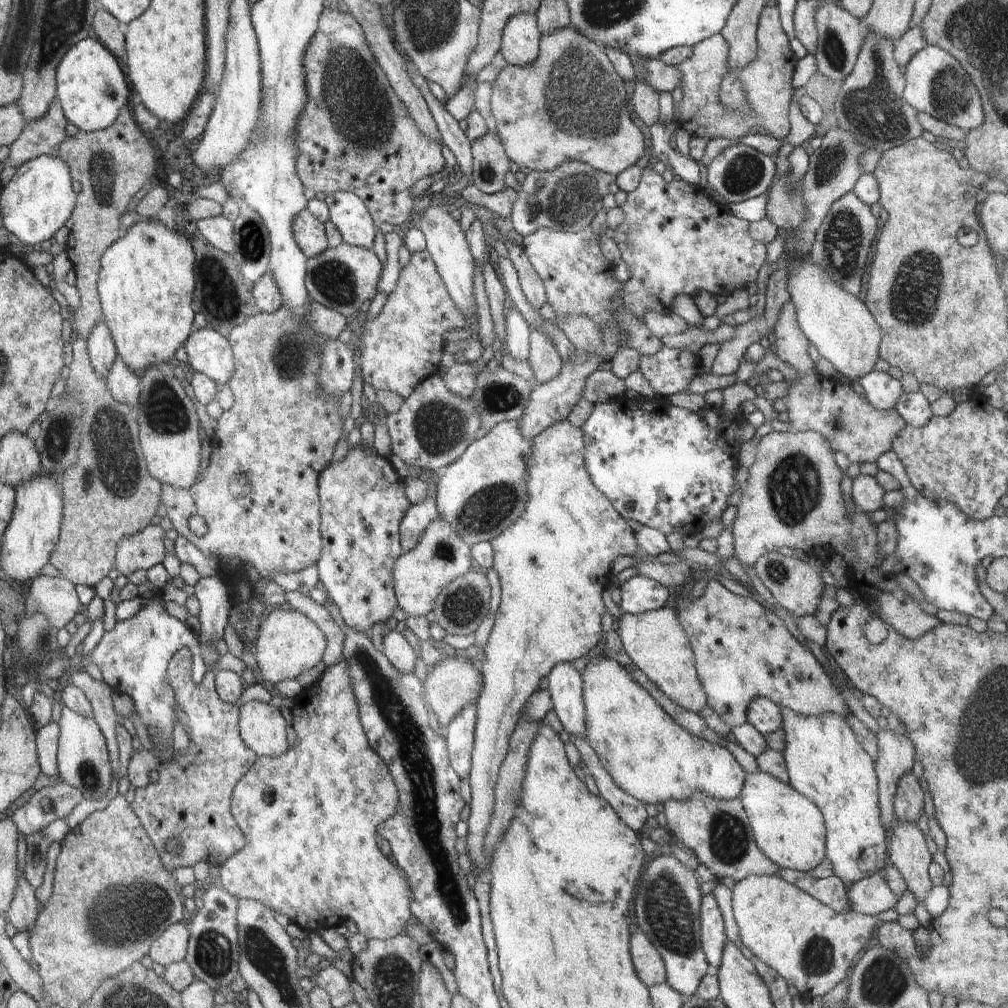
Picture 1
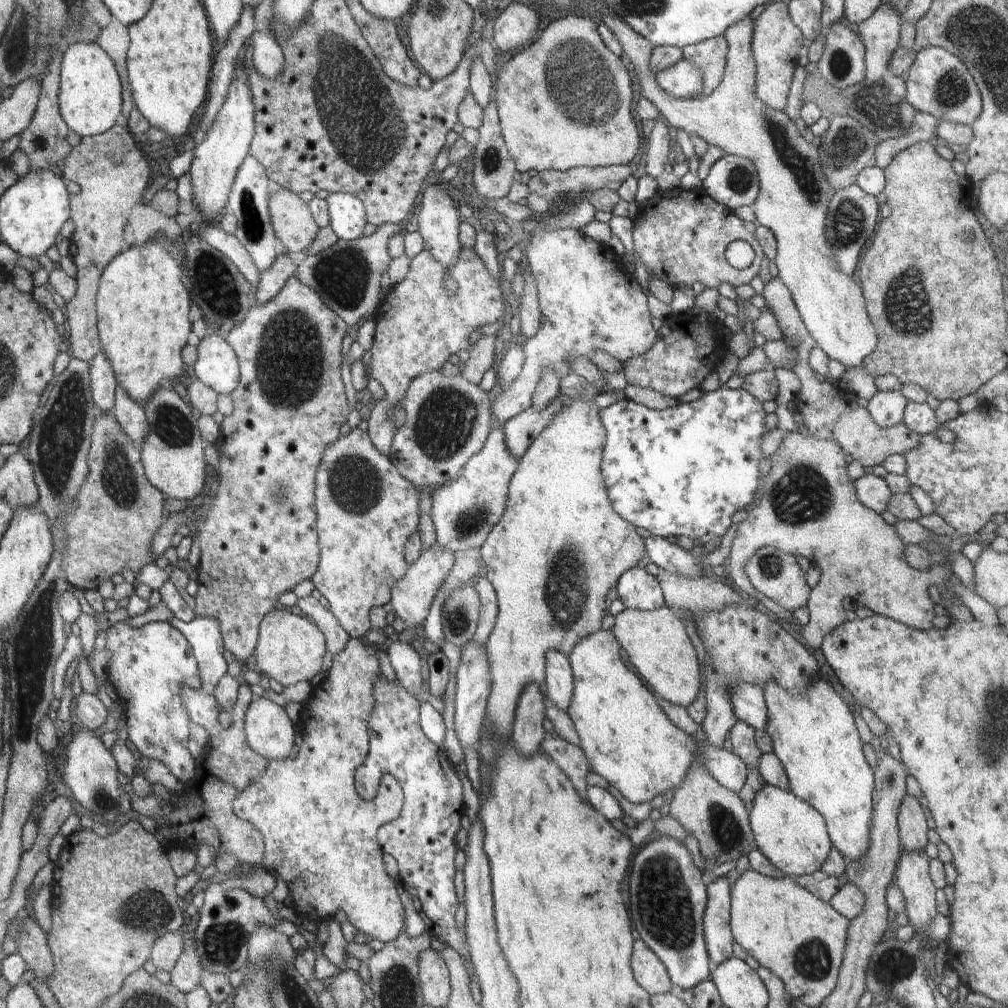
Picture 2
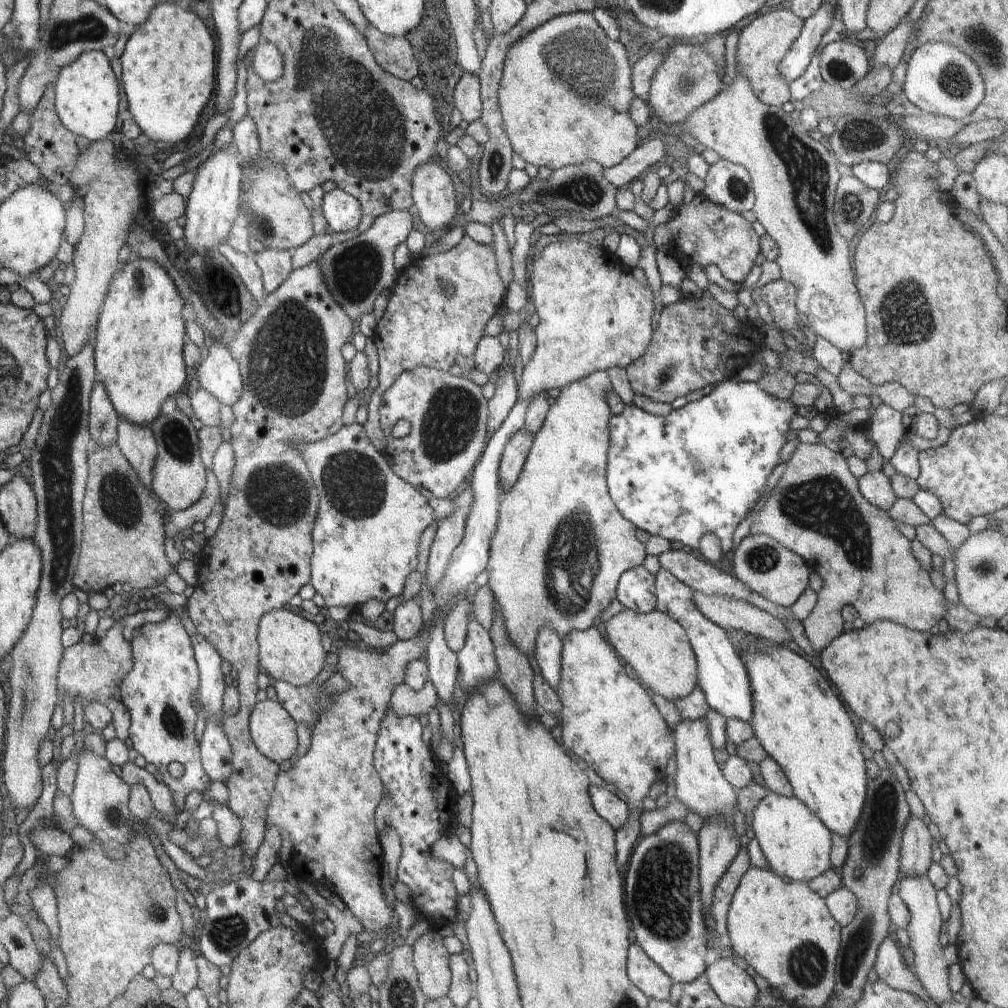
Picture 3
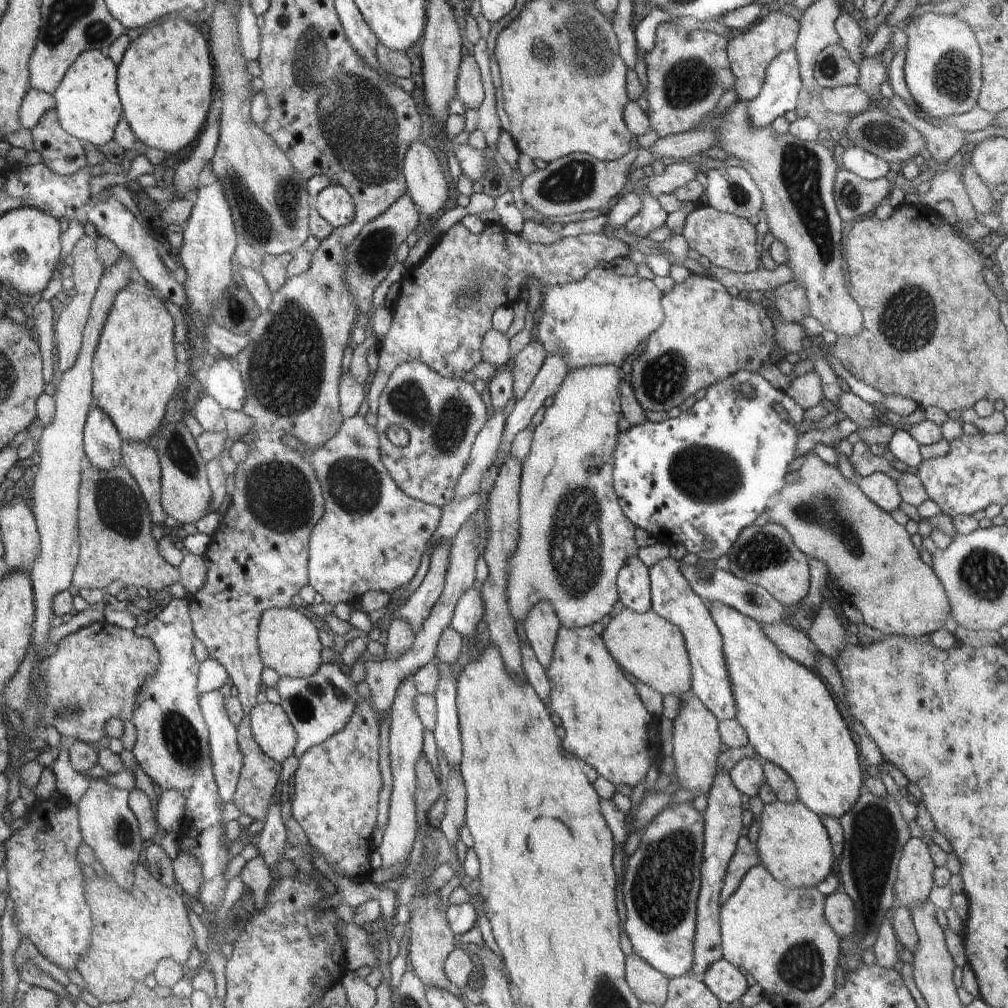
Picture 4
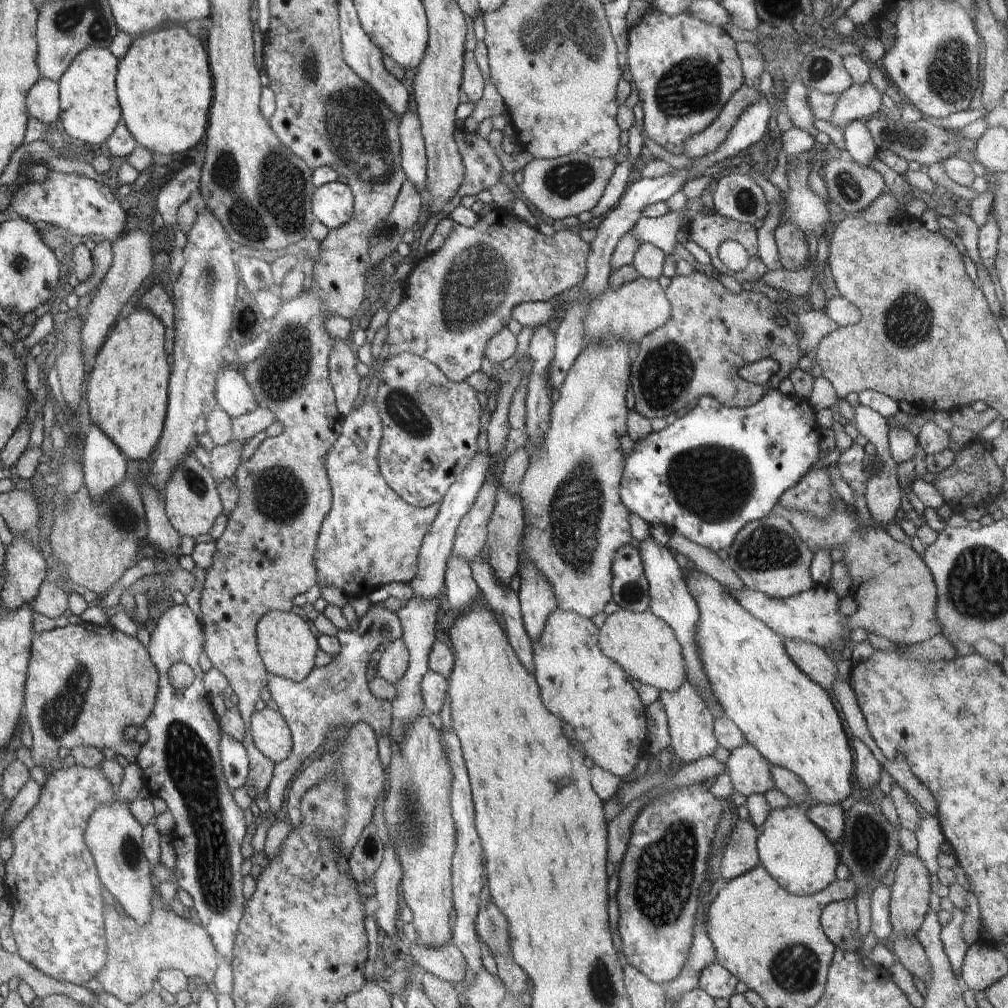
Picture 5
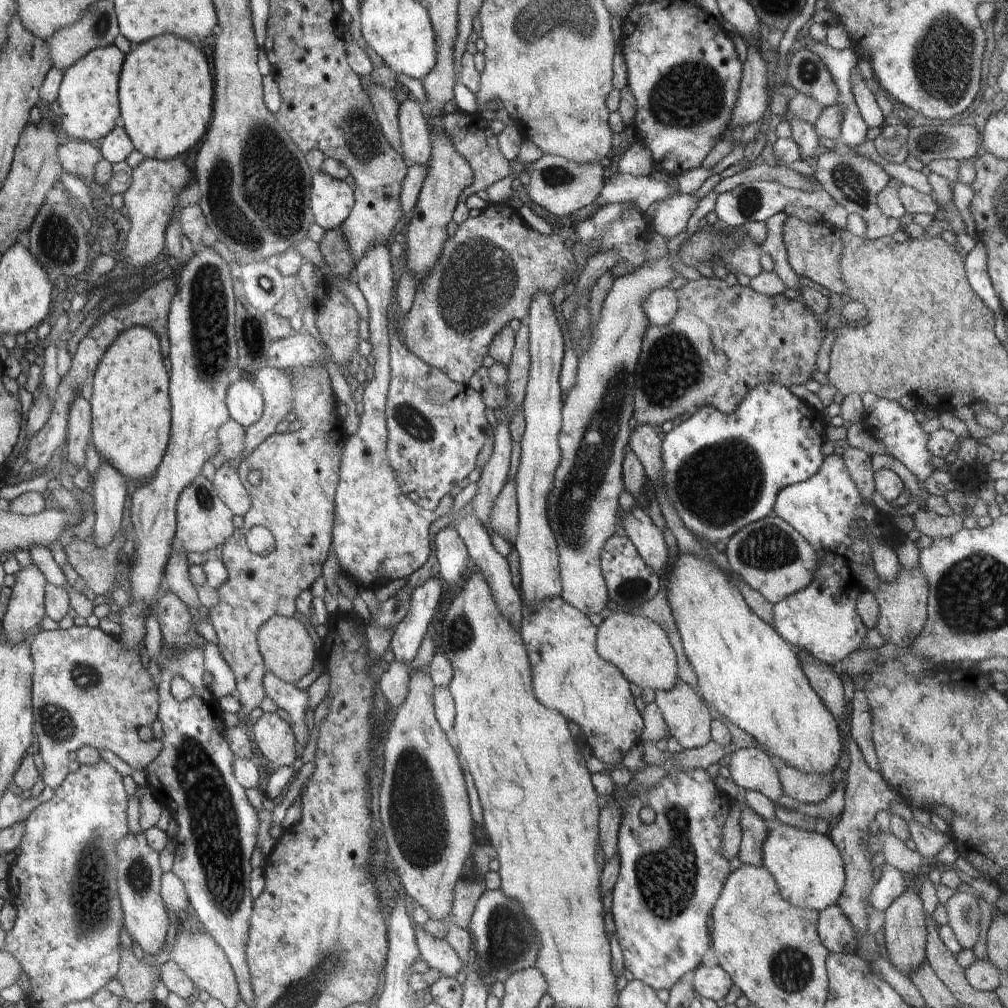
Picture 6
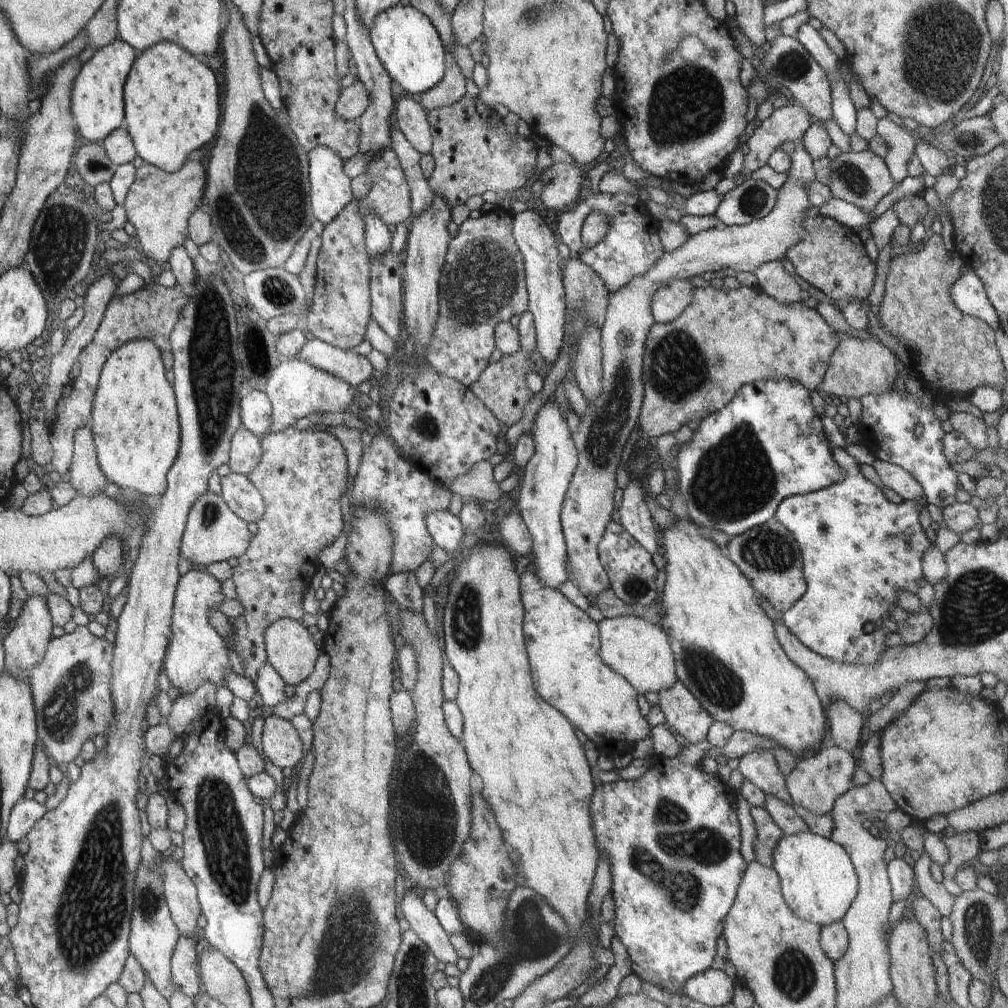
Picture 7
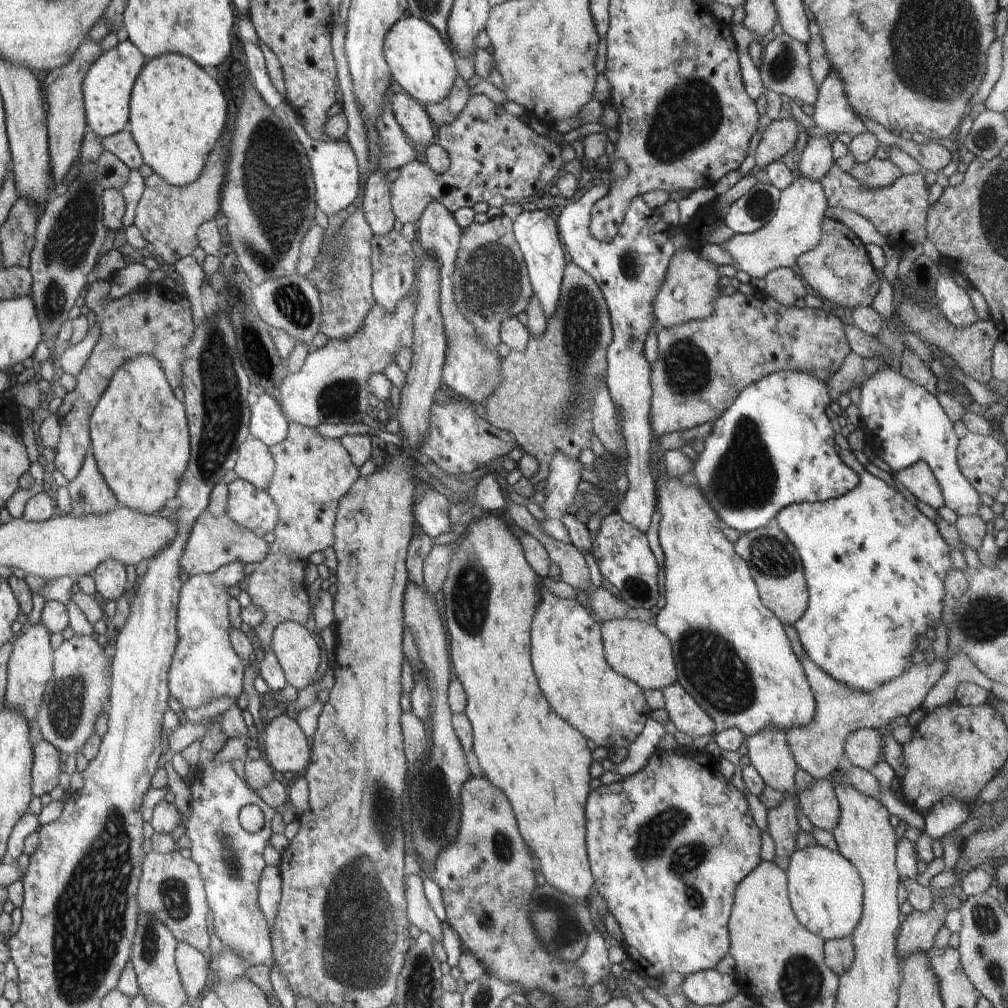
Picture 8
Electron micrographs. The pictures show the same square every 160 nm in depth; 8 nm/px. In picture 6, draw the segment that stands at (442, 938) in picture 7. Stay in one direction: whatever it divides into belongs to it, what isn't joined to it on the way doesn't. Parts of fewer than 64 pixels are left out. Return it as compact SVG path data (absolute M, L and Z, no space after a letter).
M414 923L414 930L421 958L430 968L436 969L439 976L455 978L459 972L465 971L466 966L446 939L434 937L423 925Z

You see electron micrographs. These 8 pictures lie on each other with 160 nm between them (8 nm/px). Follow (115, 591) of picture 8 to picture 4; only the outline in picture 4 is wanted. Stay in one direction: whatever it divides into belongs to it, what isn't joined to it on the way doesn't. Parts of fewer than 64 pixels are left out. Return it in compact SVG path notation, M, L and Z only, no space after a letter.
M96 407L89 412L83 428L86 463L94 468L111 471L122 464L123 440L112 420Z

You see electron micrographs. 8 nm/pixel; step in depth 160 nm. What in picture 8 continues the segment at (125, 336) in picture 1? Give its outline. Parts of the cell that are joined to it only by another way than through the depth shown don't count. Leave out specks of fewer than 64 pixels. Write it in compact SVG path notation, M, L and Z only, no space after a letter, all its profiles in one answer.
M138 355L124 366L118 367L91 414L89 433L89 452L96 459L100 474L120 506L153 515L160 512L170 498L177 496L180 479L187 469L191 455L187 414L185 406L174 398L164 371L153 356Z

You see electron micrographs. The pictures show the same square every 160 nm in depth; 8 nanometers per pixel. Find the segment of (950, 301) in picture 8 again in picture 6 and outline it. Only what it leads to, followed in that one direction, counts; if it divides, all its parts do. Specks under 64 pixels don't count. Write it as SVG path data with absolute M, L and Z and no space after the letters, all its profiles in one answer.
M978 242L965 257L965 275L970 288L974 294L982 301L993 316L1005 318L1002 311L1001 302L988 276L987 254L982 242Z

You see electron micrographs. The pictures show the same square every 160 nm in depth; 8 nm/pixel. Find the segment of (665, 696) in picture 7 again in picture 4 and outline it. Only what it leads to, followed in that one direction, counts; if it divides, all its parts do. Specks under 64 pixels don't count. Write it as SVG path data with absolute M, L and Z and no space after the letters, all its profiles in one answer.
M692 690L680 695L681 705L673 720L673 757L678 782L682 788L691 790L695 796L709 792L716 774L716 759L722 739L717 727L717 718L702 704Z

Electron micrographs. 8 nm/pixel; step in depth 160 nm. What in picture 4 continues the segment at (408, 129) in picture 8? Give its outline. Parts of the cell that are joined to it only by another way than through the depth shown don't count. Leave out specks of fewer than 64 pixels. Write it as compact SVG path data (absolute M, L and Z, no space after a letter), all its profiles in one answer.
M423 141L413 142L407 150L403 173L408 196L420 212L432 218L448 204L448 181L432 149Z

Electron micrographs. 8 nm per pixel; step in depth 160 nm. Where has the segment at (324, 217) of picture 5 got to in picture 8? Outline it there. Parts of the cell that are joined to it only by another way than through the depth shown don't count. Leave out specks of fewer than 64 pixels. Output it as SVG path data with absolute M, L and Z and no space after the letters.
M286 103L287 117L285 123L294 131L298 141L302 144L305 153L307 154L313 181L315 184L315 201L317 208L320 209L327 216L332 216L344 208L348 208L358 192L361 190L359 184L358 163L356 162L356 155L346 138L339 141L322 141L314 139L309 136L305 128L300 125L295 117L295 111L290 103Z

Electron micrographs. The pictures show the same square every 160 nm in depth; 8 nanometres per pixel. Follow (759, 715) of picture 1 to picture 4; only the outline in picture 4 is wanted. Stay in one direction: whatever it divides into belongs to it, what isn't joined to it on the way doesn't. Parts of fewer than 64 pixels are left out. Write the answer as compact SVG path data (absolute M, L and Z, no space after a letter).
M666 557L649 567L651 609L663 619L676 625L685 638L691 664L691 690L718 721L734 719L737 706L727 671L722 637L714 624L707 602L693 590L680 570L679 561Z

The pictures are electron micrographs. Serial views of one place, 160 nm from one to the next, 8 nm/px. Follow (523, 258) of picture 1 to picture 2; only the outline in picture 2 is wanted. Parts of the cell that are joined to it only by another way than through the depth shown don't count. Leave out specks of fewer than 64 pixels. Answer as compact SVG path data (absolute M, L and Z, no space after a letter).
M526 262L522 267L522 274L524 274L524 296L520 302L520 332L524 340L528 340L535 336L540 329L541 323L539 322L541 313L538 301L538 288L534 281L534 276L530 272Z

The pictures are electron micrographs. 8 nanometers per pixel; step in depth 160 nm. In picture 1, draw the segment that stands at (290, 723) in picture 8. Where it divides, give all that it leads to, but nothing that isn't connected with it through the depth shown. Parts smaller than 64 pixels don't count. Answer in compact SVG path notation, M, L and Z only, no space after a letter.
M249 701L239 709L239 733L250 750L259 757L277 757L288 750L288 722L278 707L262 701Z

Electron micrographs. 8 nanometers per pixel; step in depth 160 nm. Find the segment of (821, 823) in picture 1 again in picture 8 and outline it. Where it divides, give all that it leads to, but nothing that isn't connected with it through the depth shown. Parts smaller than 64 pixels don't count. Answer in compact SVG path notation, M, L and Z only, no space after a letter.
M816 845L795 850L791 854L786 876L788 877L788 896L792 910L802 926L822 937L825 942L852 936L863 915L863 882L858 869L838 851Z

